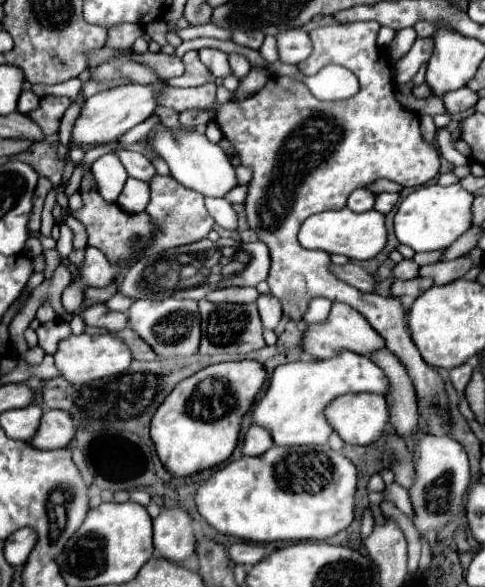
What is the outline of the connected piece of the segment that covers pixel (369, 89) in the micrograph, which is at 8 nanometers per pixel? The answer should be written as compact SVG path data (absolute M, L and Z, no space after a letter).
M333 22L309 32L313 54L299 62L297 68L305 76L319 72L327 64L349 68L359 78L359 92L347 100L323 102L317 100L303 82L291 80L291 76L271 76L257 94L239 102L217 105L215 83L197 88L165 86L157 94L157 102L175 108L177 112L187 108L213 108L213 120L237 150L241 166L253 170L245 200L247 222L269 248L271 268L267 284L271 294L281 300L283 314L293 322L303 320L309 300L317 296L345 302L361 312L385 338L387 350L391 350L407 368L421 398L419 410L429 420L429 432L449 434L445 380L421 360L421 354L405 328L403 304L397 298L359 292L331 272L329 254L321 250L305 250L297 244L299 226L311 214L341 210L353 190L367 188L379 178L393 180L401 186L421 186L439 172L439 152L423 140L419 114L403 108L397 100L393 74L391 68L387 68L387 56L377 46L379 28L381 26L375 22Z

